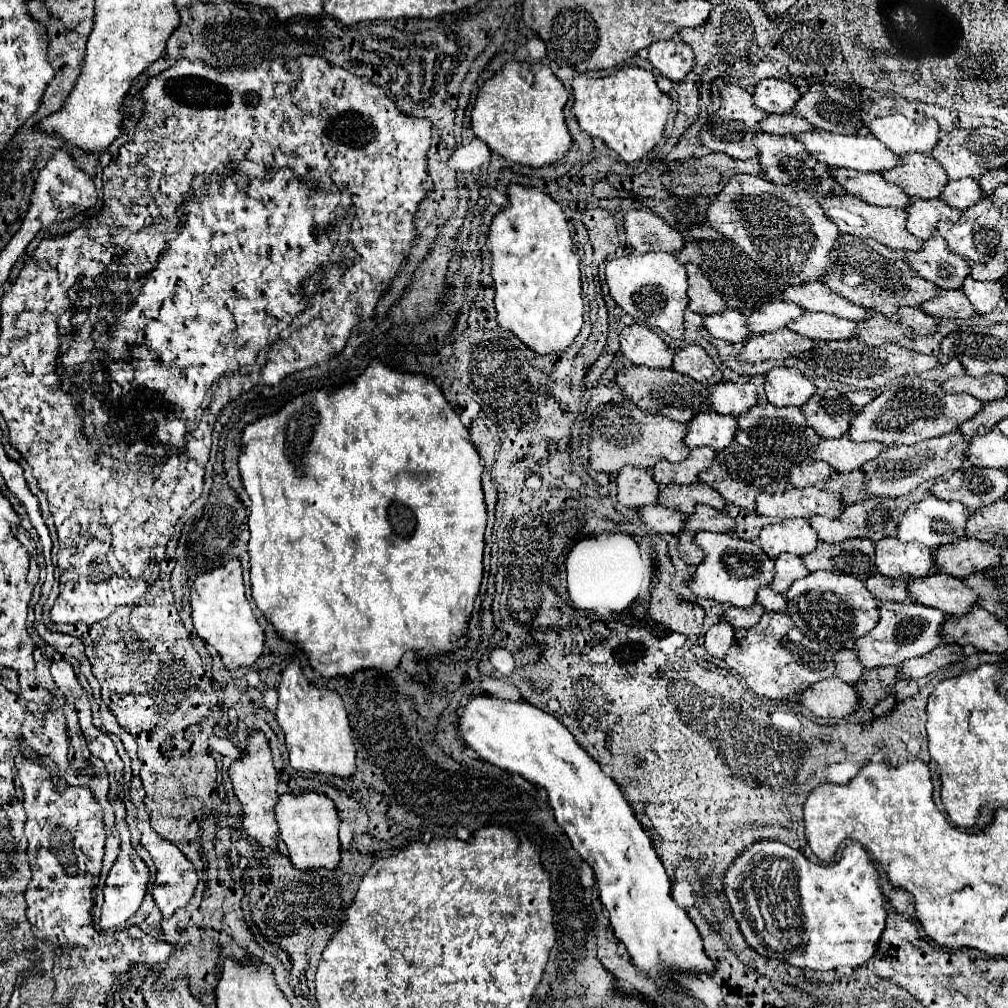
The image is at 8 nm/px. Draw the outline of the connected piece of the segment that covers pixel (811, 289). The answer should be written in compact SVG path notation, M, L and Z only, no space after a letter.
M821 281L787 285L779 293L779 299L787 303L795 303L805 311L823 311L823 313L831 313L835 317L843 317L851 321L861 321L867 317L867 311L863 307L857 307L845 297L833 293Z

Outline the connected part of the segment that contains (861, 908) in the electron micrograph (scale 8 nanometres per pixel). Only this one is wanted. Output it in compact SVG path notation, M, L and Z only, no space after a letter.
M759 839L733 859L729 869L723 873L721 883L745 941L759 955L779 959L801 969L825 971L837 969L839 965L865 965L873 957L879 935L885 927L887 909L879 885L879 873L867 851L857 843L847 845L839 859L817 865L801 851L781 841Z

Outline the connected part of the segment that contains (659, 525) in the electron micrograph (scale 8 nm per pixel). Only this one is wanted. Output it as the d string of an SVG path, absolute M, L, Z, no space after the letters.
M645 505L637 509L645 525L655 533L671 533L677 535L683 529L685 515L663 505Z

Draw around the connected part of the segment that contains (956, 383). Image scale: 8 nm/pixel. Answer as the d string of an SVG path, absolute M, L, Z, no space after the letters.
M959 375L947 379L941 389L945 393L969 393L979 401L995 401L1005 397L1007 393L1007 379L999 375L983 375L983 377L971 377L971 375Z

